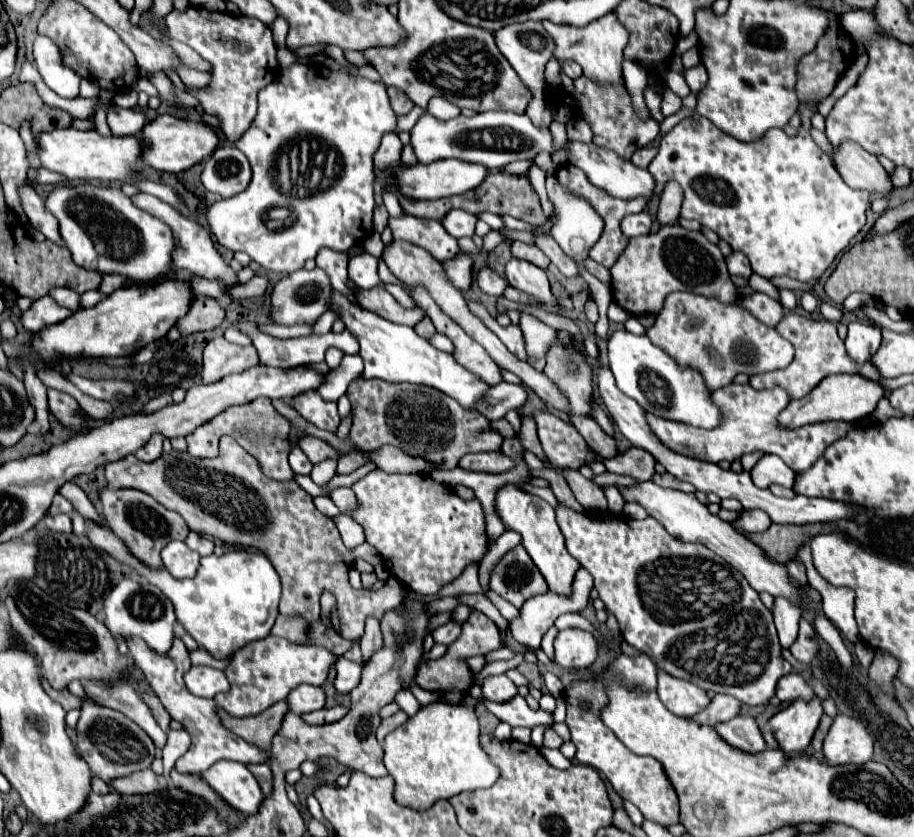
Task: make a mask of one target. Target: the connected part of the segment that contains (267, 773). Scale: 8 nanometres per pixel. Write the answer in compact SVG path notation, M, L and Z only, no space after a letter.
M256 763L256 765L248 765L248 769L258 779L262 793L264 795L272 793L272 769L270 769L270 765L268 763Z

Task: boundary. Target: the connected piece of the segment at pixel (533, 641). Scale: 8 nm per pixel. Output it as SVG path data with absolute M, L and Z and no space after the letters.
M578 569L576 571L576 577L572 583L572 593L569 596L558 595L552 591L547 593L536 595L532 599L528 599L522 609L520 609L520 617L510 621L510 631L512 631L512 637L528 647L540 647L540 641L542 641L542 635L554 625L556 617L565 613L580 613L586 605L588 605L588 599L590 599L590 589L592 589L592 575L586 571L586 569Z

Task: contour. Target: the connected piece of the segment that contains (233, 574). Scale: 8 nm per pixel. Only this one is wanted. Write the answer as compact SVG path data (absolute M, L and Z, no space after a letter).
M86 519L86 537L94 547L106 551L110 557L120 561L122 565L134 569L146 581L160 587L164 595L174 603L174 611L178 623L204 647L212 657L224 659L232 657L246 643L256 639L264 639L270 635L270 629L278 617L278 601L280 601L280 577L272 563L262 553L246 553L246 551L230 551L222 557L208 555L200 559L200 567L196 577L190 579L172 579L170 573L160 569L148 569L142 565L138 557L132 557L132 551L108 529L106 521L94 523Z

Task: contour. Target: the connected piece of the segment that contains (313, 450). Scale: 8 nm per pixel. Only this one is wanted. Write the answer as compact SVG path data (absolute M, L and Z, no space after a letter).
M304 433L304 437L300 437L298 447L306 453L306 457L308 457L312 463L318 463L318 461L322 461L322 459L326 459L326 457L334 457L334 459L338 457L338 453L336 453L328 443L324 443L324 441L318 439L318 437L306 435L306 433Z

